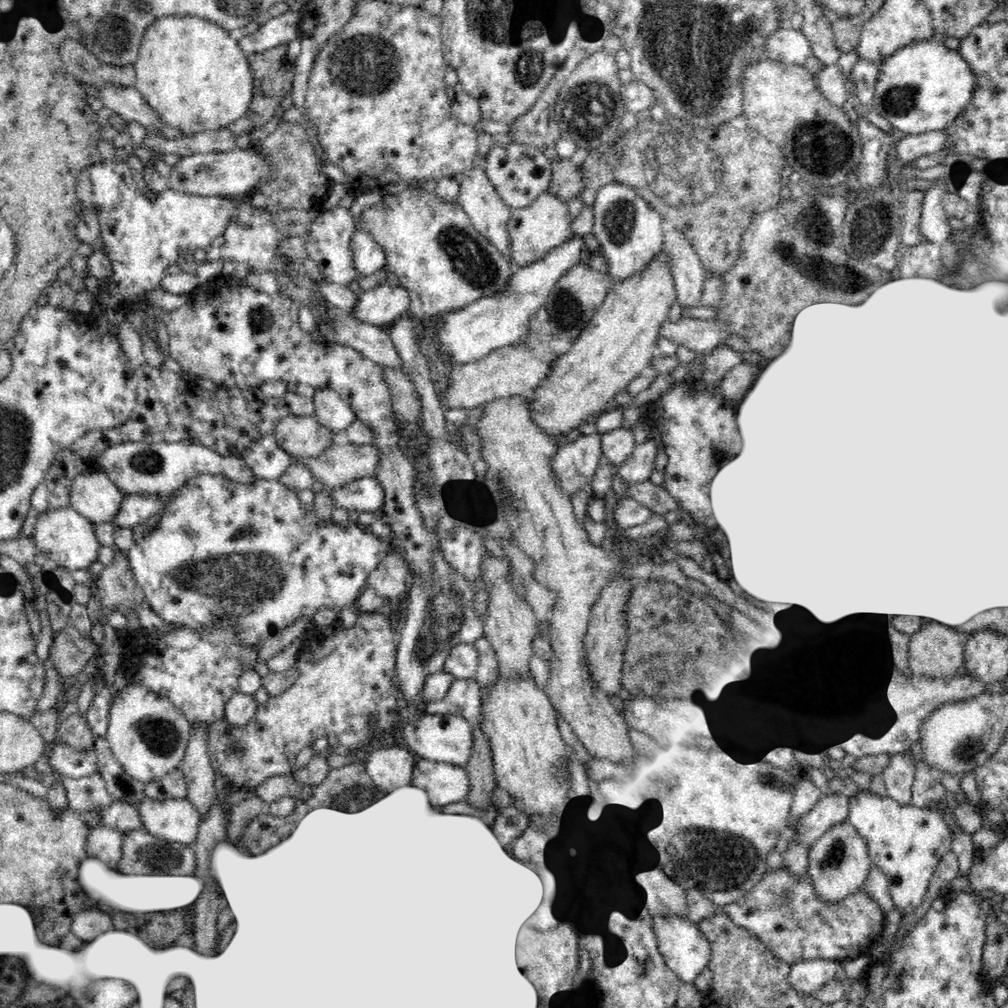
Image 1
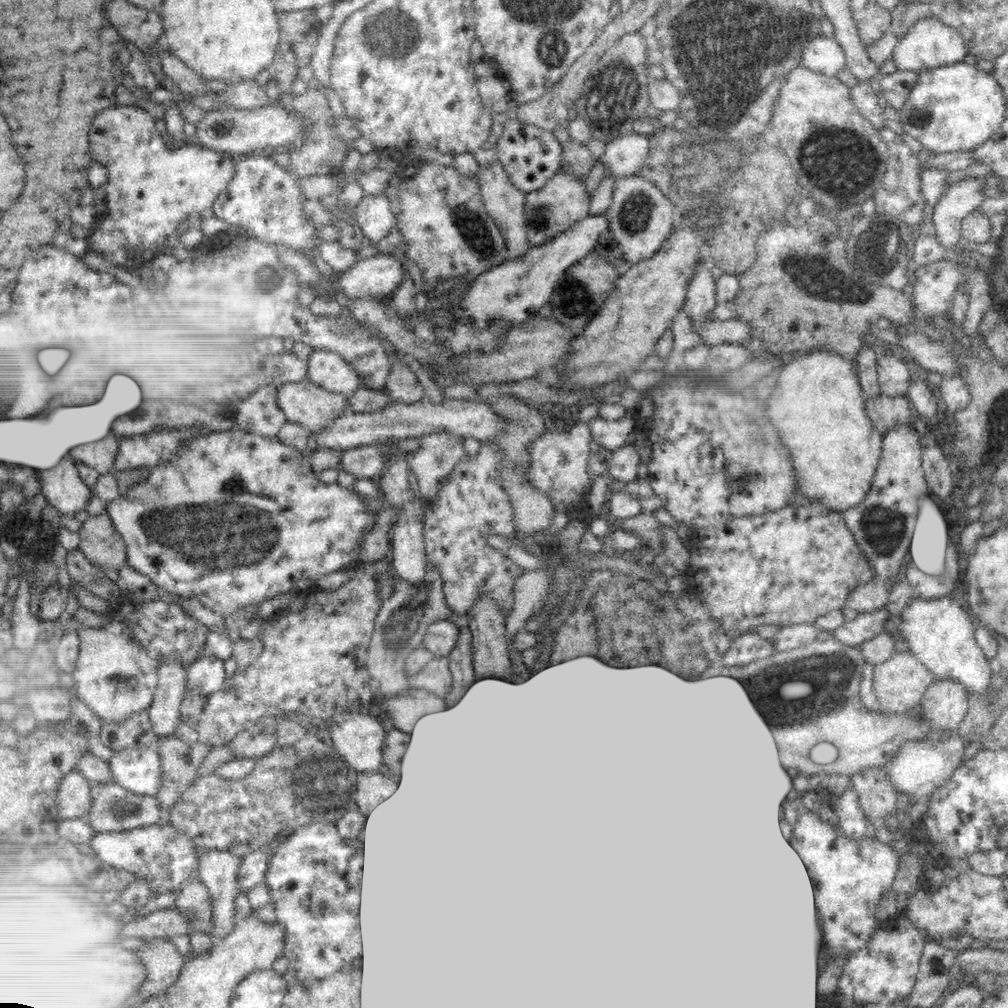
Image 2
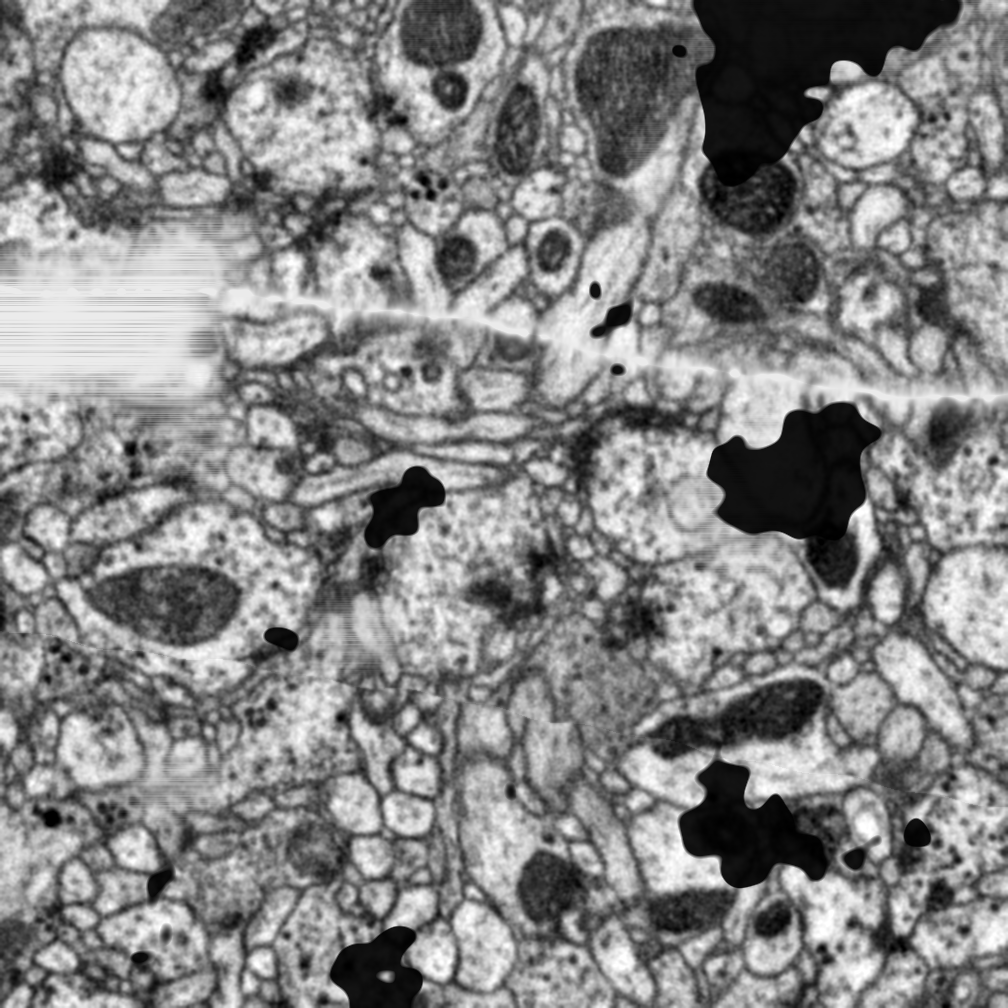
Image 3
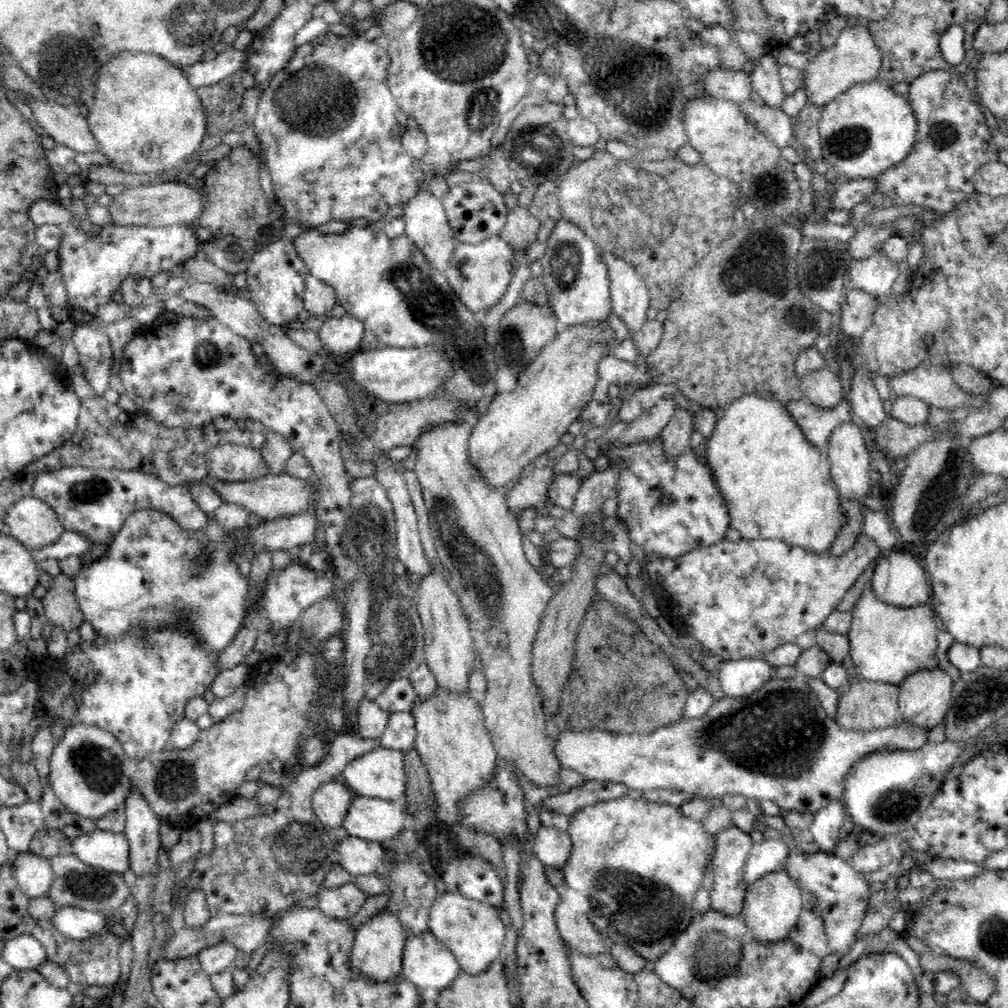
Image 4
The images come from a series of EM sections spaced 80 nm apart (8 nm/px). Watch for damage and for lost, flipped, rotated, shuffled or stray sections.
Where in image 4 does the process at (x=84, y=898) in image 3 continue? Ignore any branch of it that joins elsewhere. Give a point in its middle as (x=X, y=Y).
(x=34, y=873)

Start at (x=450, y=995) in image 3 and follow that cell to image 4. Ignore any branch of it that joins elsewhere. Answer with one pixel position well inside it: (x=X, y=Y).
(x=476, y=1006)

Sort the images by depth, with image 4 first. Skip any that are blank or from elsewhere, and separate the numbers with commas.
4, 1, 2, 3

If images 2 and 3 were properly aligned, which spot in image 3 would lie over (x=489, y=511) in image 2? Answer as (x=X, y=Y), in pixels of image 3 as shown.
(x=441, y=563)

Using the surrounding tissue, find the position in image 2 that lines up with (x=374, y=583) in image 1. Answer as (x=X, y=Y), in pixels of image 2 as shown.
(x=356, y=554)

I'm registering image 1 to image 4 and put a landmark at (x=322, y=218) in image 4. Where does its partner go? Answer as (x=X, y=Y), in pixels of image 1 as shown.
(x=374, y=185)

